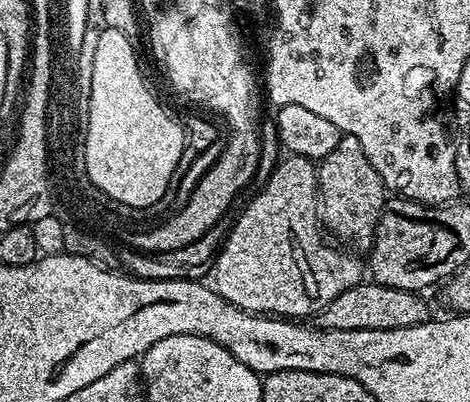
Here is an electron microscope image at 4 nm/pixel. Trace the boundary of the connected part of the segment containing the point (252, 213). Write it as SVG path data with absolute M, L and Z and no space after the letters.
M286 156L260 188L233 229L231 225L217 255L211 277L217 280L219 296L247 313L309 319L343 291L362 284L362 262L360 265L352 252L338 247L323 232L314 162L308 157Z

